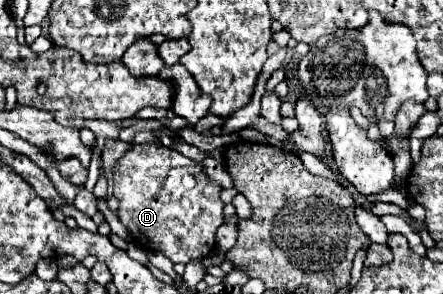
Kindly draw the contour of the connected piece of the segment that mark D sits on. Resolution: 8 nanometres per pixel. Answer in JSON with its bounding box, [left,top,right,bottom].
[112,142,224,262]

